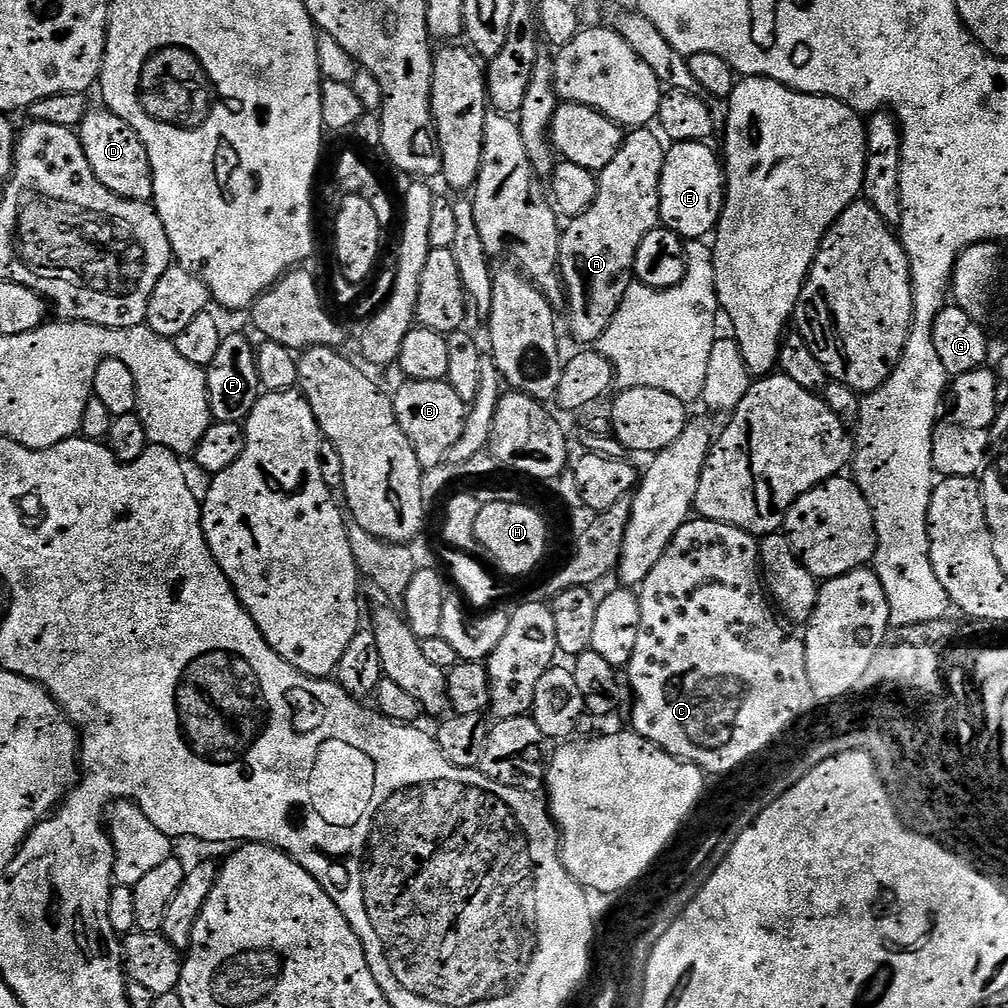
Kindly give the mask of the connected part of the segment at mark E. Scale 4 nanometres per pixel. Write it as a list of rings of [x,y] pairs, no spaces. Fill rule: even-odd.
[[[673,143],[667,149],[660,187],[660,224],[674,230],[685,241],[711,237],[726,203],[726,168],[711,143]]]

